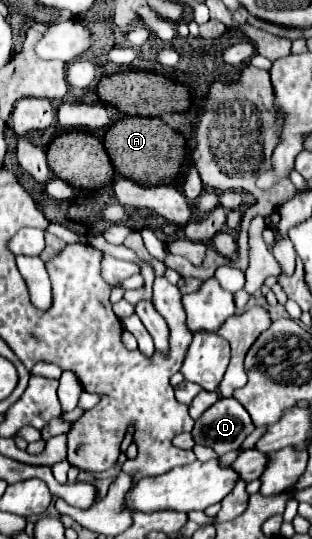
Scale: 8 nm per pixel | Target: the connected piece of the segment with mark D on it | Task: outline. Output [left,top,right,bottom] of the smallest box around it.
[192,399,254,455]

